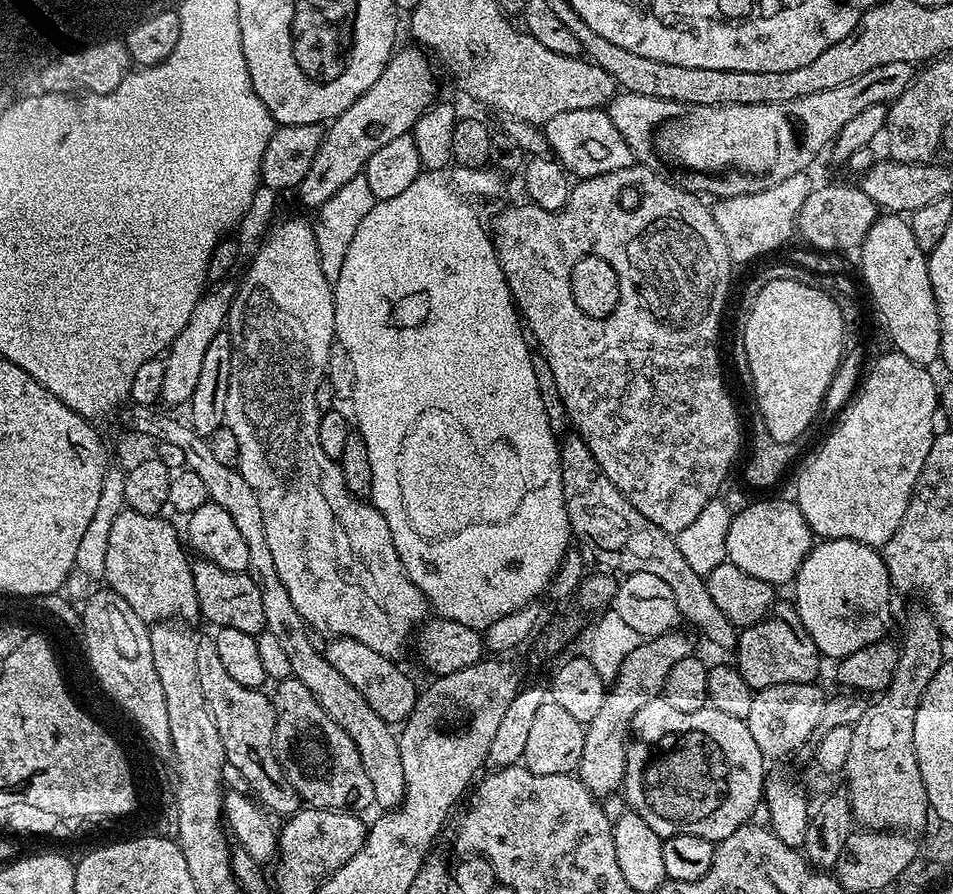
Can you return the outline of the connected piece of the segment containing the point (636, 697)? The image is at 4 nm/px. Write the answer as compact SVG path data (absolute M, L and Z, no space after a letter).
M673 630L645 639L633 652L628 654L618 670L615 680L611 681L606 698L602 702L602 710L586 725L581 771L594 775L592 788L595 793L616 792L624 787L624 771L626 770L626 754L632 730L632 719L646 702L657 699L661 695L670 670L682 658L693 655L694 648L680 630Z

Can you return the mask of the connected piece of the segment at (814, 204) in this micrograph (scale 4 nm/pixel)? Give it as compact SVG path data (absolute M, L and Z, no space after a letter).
M824 184L813 187L806 198L798 219L799 235L804 235L805 245L819 248L822 252L847 253L847 248L859 249L872 223L876 221L876 203L859 188L848 184Z

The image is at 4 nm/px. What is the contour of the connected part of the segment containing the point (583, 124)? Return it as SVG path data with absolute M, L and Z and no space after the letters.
M599 108L566 110L566 114L554 114L554 118L546 121L542 129L548 139L551 155L559 160L565 172L573 177L587 178L614 170L626 170L637 163L632 147L618 132L618 126L610 122L607 111Z

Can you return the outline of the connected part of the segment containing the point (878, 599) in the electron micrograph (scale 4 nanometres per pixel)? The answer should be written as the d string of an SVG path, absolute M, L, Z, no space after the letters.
M821 539L802 562L794 581L795 588L795 610L802 618L802 626L806 626L810 638L814 638L814 646L818 646L821 657L828 659L829 656L832 662L839 662L854 654L854 650L862 650L862 646L870 646L889 635L894 589L883 555L868 544L853 540Z

